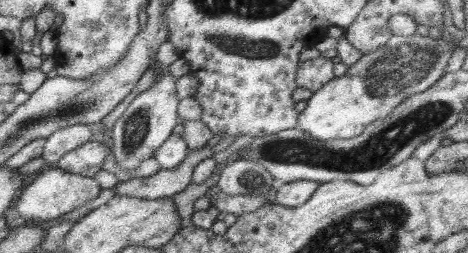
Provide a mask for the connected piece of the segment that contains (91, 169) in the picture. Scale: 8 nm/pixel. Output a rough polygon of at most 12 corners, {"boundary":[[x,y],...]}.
{"boundary":[[91,139],[52,166],[80,176],[102,170],[108,142]]}

